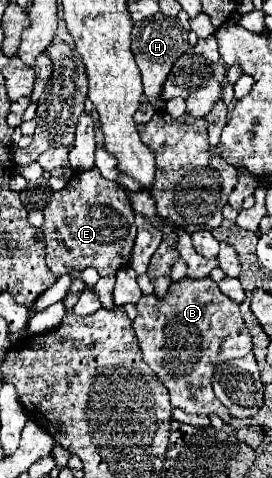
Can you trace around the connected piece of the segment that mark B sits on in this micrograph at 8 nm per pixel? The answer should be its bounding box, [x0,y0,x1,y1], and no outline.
[134,277,252,423]

